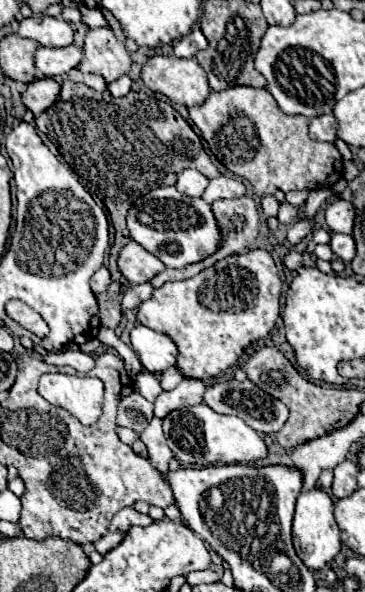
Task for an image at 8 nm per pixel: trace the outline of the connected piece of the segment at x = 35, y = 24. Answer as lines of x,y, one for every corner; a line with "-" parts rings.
28,17
20,21
20,31
18,35
22,37
30,37
34,41
38,41
44,47
66,47
72,45
72,27
56,17

